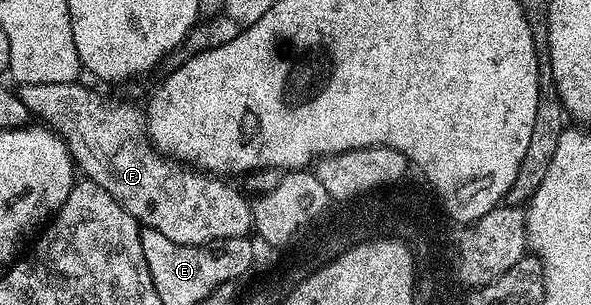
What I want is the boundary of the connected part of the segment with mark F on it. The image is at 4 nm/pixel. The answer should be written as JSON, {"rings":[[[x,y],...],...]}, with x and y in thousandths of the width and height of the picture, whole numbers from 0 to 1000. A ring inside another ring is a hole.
{"rings":[[[139,266],[124,272],[41,272],[29,289],[34,331],[59,393],[103,443],[118,511],[125,518],[130,557],[144,584],[162,593],[218,698],[240,744],[277,764],[284,790],[311,803],[367,797],[372,784],[408,784],[430,757],[430,682],[411,630],[394,613],[394,597],[360,570],[337,561],[289,511],[274,505],[254,462],[247,384],[239,348],[227,338],[198,338],[151,298]]]}

